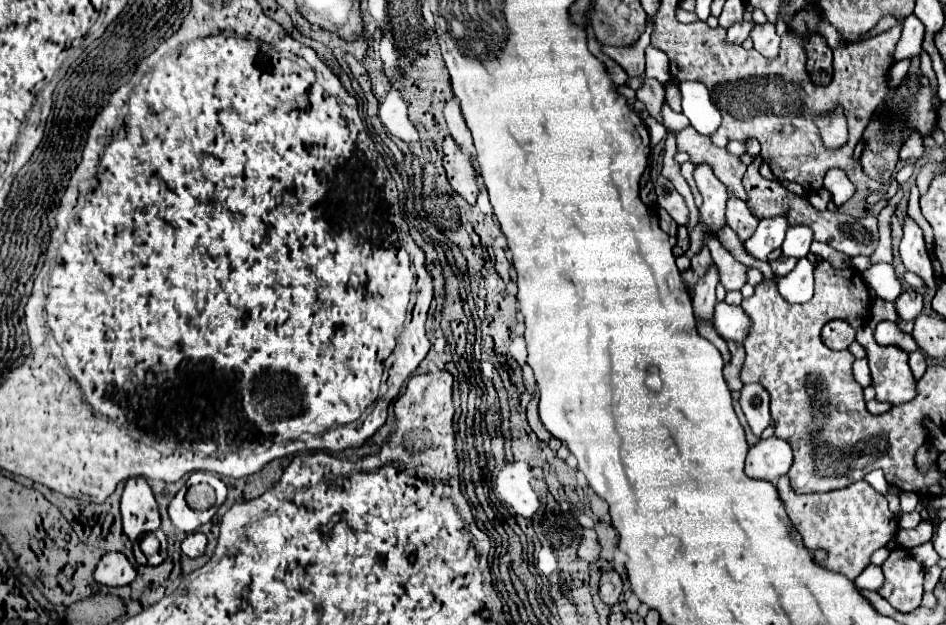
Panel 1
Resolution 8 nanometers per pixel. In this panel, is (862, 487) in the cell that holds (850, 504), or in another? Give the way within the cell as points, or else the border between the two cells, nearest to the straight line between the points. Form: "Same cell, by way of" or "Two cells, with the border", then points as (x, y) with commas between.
Same cell, by way of (852, 493)

